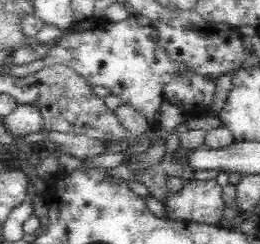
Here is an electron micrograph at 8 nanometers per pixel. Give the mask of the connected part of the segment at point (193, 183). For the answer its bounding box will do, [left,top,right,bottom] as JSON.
[163,177,225,226]

